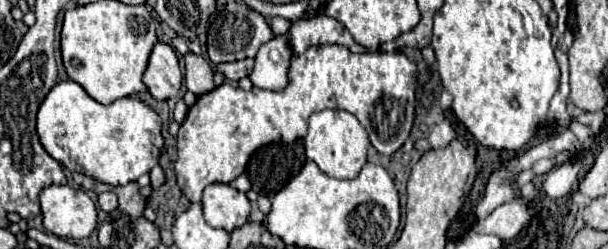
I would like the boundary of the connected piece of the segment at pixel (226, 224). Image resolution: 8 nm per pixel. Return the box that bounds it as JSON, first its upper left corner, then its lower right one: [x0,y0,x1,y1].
[203,183,249,233]

